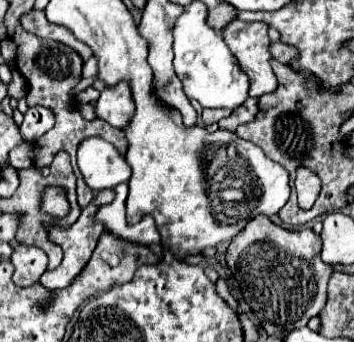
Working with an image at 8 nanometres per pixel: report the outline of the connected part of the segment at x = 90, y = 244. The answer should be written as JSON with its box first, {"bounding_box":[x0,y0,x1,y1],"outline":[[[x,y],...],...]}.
{"bounding_box":[39,189,115,291],"outline":[[[101,189],[101,191],[97,191],[95,199],[93,199],[85,209],[81,209],[79,219],[77,219],[69,229],[63,229],[63,227],[57,225],[56,222],[51,223],[51,225],[47,227],[49,239],[51,239],[53,243],[61,245],[65,257],[63,257],[63,263],[61,263],[55,271],[47,271],[47,273],[39,279],[43,287],[47,287],[47,289],[51,289],[51,291],[53,291],[53,289],[63,289],[63,287],[71,285],[71,283],[81,275],[81,271],[85,269],[85,265],[87,265],[89,259],[91,259],[91,253],[93,253],[95,247],[97,247],[99,235],[103,233],[103,223],[99,223],[99,221],[95,219],[95,213],[97,213],[97,209],[99,209],[101,205],[107,205],[107,203],[111,203],[113,199],[115,199],[113,189]]]}

